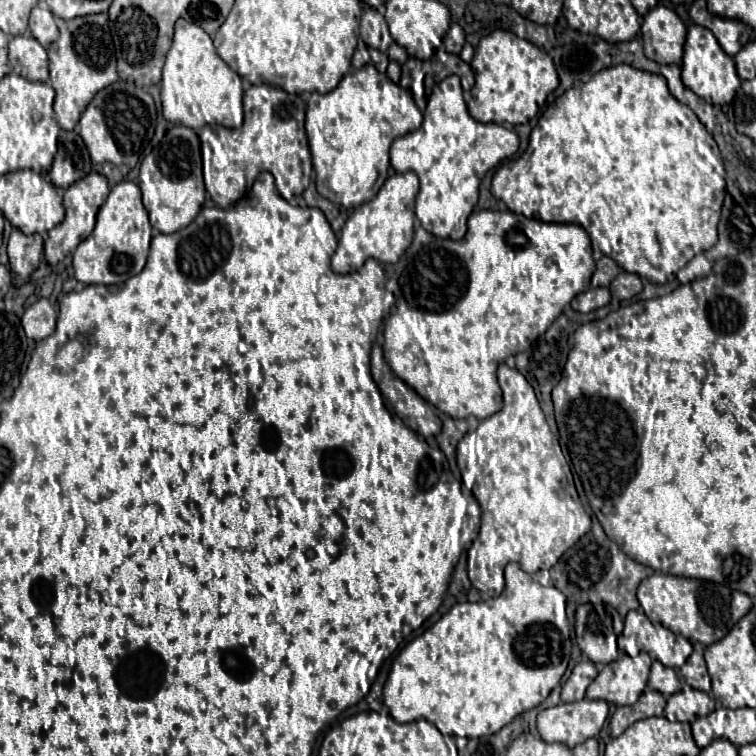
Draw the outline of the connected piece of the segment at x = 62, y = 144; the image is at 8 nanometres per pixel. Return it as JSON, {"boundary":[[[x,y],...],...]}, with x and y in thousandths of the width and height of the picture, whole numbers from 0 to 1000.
{"boundary":[[[79,173],[77,202],[71,208],[66,237],[77,250],[87,250],[98,239],[114,234],[122,224],[116,197],[101,173]]]}

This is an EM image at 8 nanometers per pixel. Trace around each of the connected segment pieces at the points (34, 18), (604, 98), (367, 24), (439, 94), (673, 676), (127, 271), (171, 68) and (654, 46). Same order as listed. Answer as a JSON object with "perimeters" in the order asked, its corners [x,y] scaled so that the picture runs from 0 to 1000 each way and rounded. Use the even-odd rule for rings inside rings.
{"perimeters":[[[[48,7],[40,17],[40,44],[53,54],[53,60],[63,62],[77,49],[77,36],[69,15],[58,7]]],[[[820,83],[735,131],[704,173],[698,200],[653,229],[648,253],[680,282],[722,295],[767,298],[778,306],[784,329],[810,340],[825,358],[881,374],[918,337],[947,324],[947,298],[960,258],[958,231],[947,187],[921,149],[886,126],[878,102]]],[[[487,9],[479,17],[475,45],[487,62],[495,62],[495,65],[500,65],[505,70],[511,70],[513,62],[519,60],[519,49],[513,44],[513,33],[511,33],[508,22],[497,12],[492,12],[492,9]]],[[[603,99],[590,102],[582,107],[571,126],[567,127],[562,146],[560,147],[560,163],[556,171],[526,181],[516,194],[516,218],[526,226],[548,226],[556,237],[556,253],[550,258],[550,287],[556,290],[558,300],[587,316],[608,316],[616,308],[616,290],[624,282],[627,271],[632,269],[632,245],[638,234],[656,221],[664,210],[677,208],[685,200],[685,179],[664,165],[656,163],[632,163],[622,155],[614,128],[608,104]]],[[[865,874],[860,898],[857,898],[857,909],[865,914],[873,914],[878,922],[886,922],[889,917],[902,911],[902,901],[897,896],[894,885],[873,880],[873,874]]],[[[161,239],[146,250],[143,263],[127,284],[127,300],[116,316],[111,316],[98,332],[98,361],[101,369],[122,377],[151,377],[164,374],[183,364],[196,343],[201,308],[196,282],[188,271],[185,250],[175,239]]],[[[235,25],[230,36],[230,57],[214,91],[212,128],[216,153],[228,163],[241,163],[254,171],[265,171],[275,163],[317,168],[323,159],[321,123],[317,99],[286,73],[278,46],[262,33]]],[[[868,7],[849,25],[852,73],[868,83],[899,83],[907,52],[907,33],[884,9]]]]}

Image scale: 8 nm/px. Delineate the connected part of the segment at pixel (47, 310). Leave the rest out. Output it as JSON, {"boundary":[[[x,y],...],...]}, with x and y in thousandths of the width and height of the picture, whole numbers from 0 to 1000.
{"boundary":[[[50,396],[42,401],[29,417],[29,433],[37,448],[56,451],[58,446],[71,440],[74,433],[74,411],[63,396]]]}

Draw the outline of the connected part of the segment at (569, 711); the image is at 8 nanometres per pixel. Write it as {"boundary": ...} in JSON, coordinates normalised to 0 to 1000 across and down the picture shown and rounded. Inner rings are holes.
{"boundary":[[[802,927],[741,930],[712,943],[712,967],[722,983],[746,983],[757,991],[780,975],[791,975],[802,948]]]}

